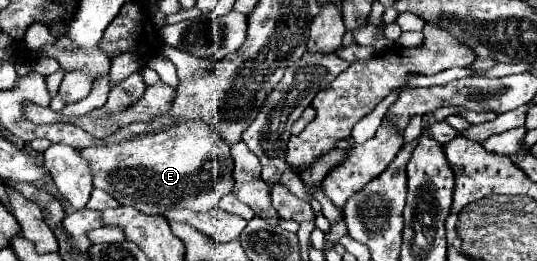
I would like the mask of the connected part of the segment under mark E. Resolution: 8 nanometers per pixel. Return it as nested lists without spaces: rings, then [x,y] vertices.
[[[181,121],[173,129],[139,135],[119,145],[89,147],[83,149],[83,159],[91,167],[97,189],[147,215],[163,215],[177,207],[187,207],[195,213],[209,211],[219,205],[223,195],[233,191],[235,183],[231,147],[203,121]]]

